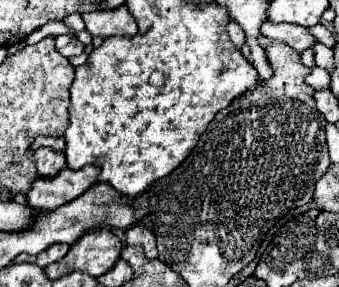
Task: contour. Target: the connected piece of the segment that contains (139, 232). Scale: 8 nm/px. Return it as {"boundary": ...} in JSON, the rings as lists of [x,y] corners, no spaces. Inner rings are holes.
{"boundary":[[[132,226],[126,234],[126,242],[132,246],[142,246],[146,252],[146,258],[158,258],[158,250],[156,250],[156,238],[150,230],[146,230],[144,226]]]}

